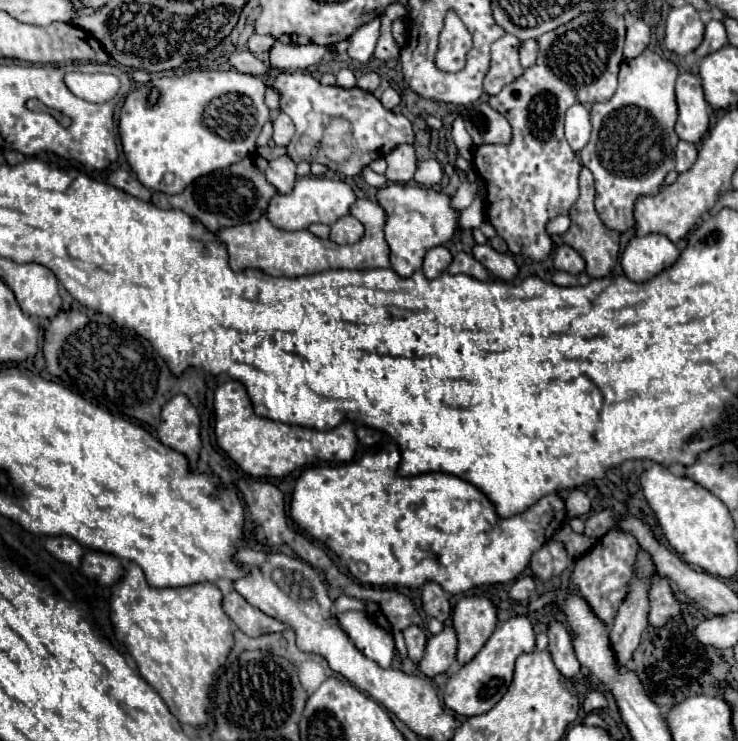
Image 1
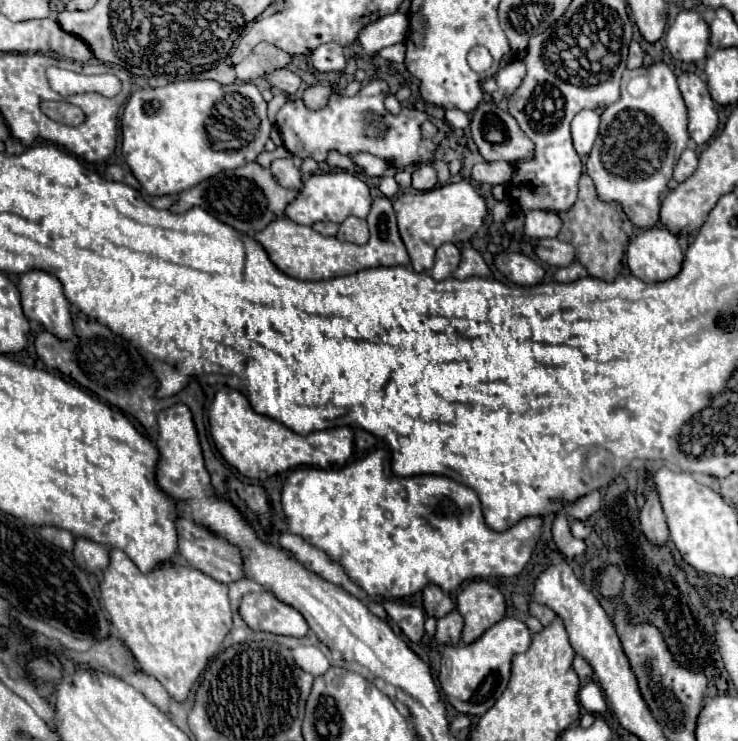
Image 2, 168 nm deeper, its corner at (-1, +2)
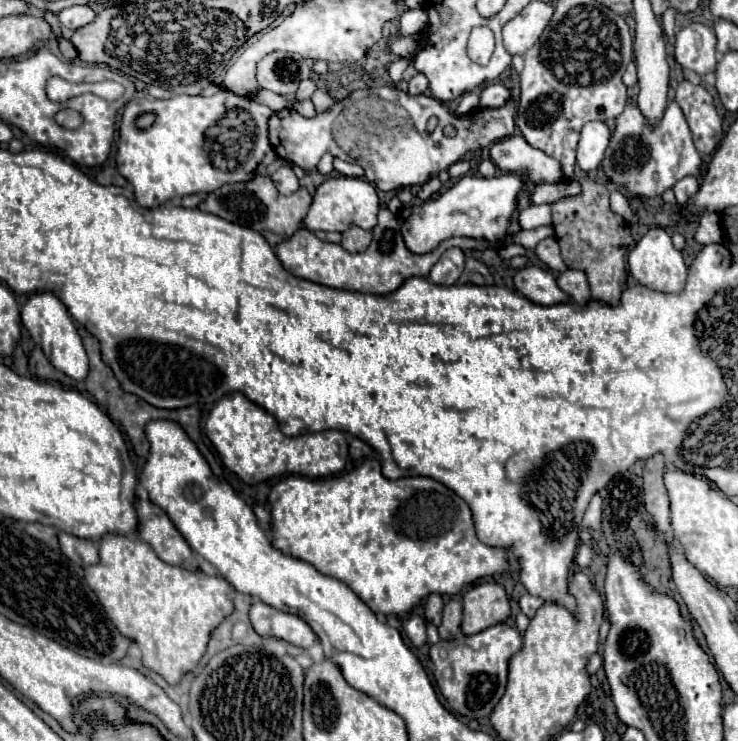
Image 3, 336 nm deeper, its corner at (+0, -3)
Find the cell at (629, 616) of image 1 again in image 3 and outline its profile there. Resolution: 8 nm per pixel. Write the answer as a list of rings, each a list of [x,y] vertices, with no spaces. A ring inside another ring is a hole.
[[[656,455],[646,461],[642,481],[644,481],[644,505],[650,515],[650,523],[658,533],[666,533],[670,529],[670,517],[668,517],[668,493],[662,483],[664,475],[664,457]]]

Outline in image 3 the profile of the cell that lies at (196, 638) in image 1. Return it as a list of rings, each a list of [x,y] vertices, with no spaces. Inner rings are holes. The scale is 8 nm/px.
[[[104,535],[100,539],[100,563],[86,567],[86,581],[104,605],[104,611],[116,629],[140,647],[144,667],[156,671],[170,685],[178,685],[190,669],[198,667],[206,653],[212,631],[234,611],[234,605],[228,599],[230,583],[226,579],[168,565],[138,537]]]

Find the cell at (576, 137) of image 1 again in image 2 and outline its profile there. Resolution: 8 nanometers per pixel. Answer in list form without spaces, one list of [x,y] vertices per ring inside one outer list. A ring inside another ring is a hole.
[[[595,110],[579,112],[571,122],[573,146],[579,156],[587,156],[599,134],[599,114]]]

